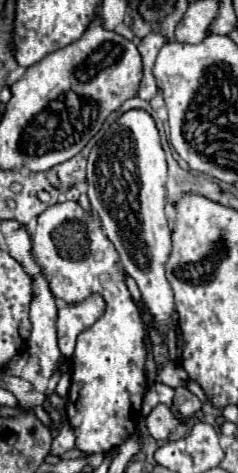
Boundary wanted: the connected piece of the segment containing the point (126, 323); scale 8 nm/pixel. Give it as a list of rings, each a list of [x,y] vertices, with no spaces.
[[[63,201],[49,207],[37,219],[37,229],[33,237],[33,253],[35,261],[41,265],[51,293],[55,297],[65,299],[67,303],[79,303],[87,299],[91,293],[103,295],[107,307],[103,317],[89,329],[85,329],[77,337],[77,347],[71,359],[71,383],[73,391],[67,395],[67,419],[75,433],[75,447],[87,455],[91,453],[105,453],[113,447],[119,447],[129,435],[135,433],[137,421],[141,417],[141,403],[147,393],[147,375],[145,375],[145,361],[147,361],[147,345],[145,345],[145,327],[139,317],[139,311],[127,291],[125,285],[125,271],[119,263],[117,251],[113,243],[105,237],[101,229],[101,221],[95,213],[85,213],[81,205],[73,201]]]

